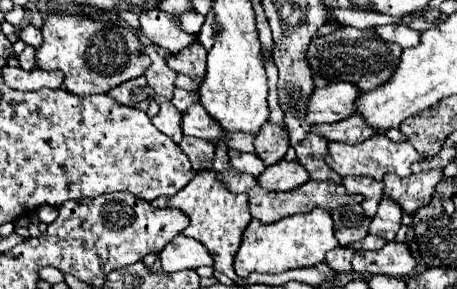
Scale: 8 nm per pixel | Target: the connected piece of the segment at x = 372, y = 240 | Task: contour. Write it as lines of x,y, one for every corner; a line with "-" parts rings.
367,235
363,241
355,243
353,247
355,247
355,249
381,249
385,243
387,243
387,241
385,241
383,237
377,237
377,235

